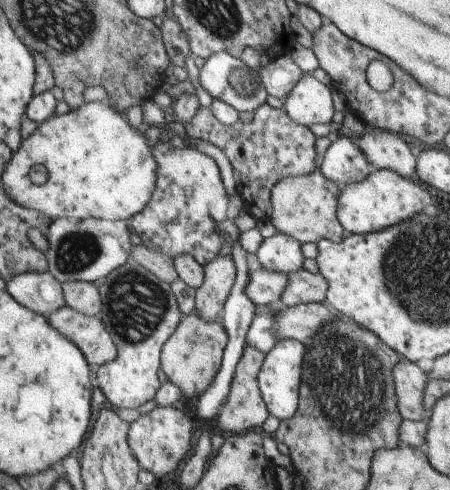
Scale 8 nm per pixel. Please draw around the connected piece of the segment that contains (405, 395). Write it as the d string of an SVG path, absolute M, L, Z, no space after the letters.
M401 358L393 367L392 375L397 411L402 419L425 420L430 414L422 405L426 374L414 362Z

